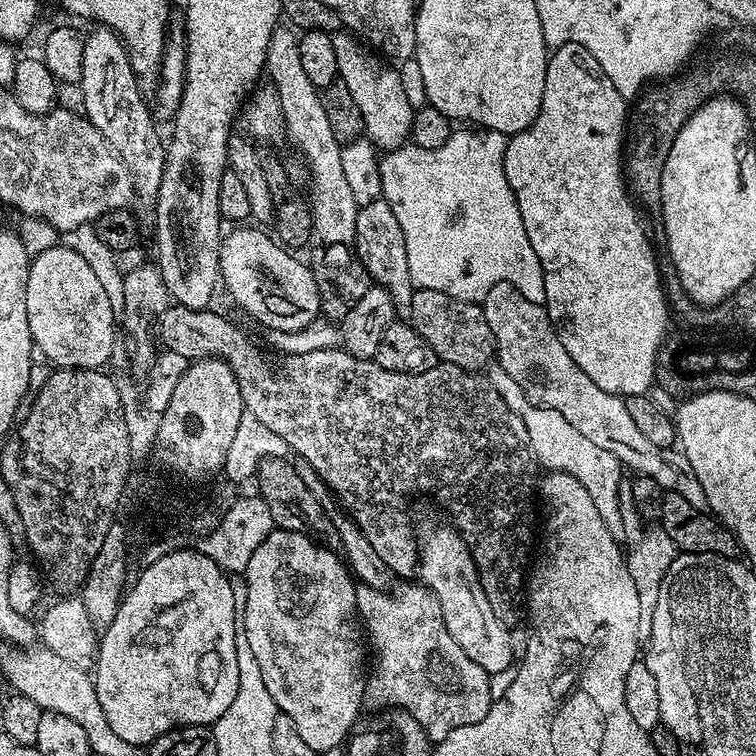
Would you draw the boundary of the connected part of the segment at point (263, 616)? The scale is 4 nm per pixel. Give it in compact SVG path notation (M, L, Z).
M275 527L254 550L242 576L248 585L246 639L250 641L254 658L262 669L262 682L266 682L266 690L270 690L277 709L294 721L298 735L313 750L340 748L353 735L360 708L365 707L366 636L356 610L358 584L348 564L335 554L328 546L303 532Z

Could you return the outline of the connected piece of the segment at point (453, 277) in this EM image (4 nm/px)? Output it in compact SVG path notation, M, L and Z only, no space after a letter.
M464 126L453 131L446 142L437 148L418 148L401 146L392 151L385 151L380 156L380 177L382 178L382 199L394 210L394 218L398 218L398 226L402 226L402 238L406 238L406 262L410 262L410 278L413 289L442 290L442 294L450 294L450 298L458 298L462 302L480 304L498 282L510 282L522 294L522 298L530 298L530 302L544 304L546 298L546 282L542 274L542 262L538 262L538 254L534 254L534 246L530 246L530 238L526 238L526 226L522 222L522 214L518 214L518 202L514 198L514 190L510 190L510 182L506 182L504 159L509 137L500 132L492 132L488 128Z

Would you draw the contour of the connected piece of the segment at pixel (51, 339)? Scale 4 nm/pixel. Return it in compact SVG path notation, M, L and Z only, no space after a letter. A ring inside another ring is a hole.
M57 246L46 250L45 253L38 254L31 257L28 265L28 277L26 278L26 322L30 322L30 334L32 335L32 342L37 353L40 352L45 361L49 365L56 368L95 368L97 370L105 367L104 363L112 356L112 351L116 348L116 332L118 336L118 313L110 306L109 297L105 293L105 289L101 283L98 282L97 275L91 270L90 265L86 262L86 258L82 254L76 252L72 248Z

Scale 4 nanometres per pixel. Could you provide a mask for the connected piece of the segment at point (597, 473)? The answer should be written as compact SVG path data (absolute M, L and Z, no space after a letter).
M496 366L491 369L491 372L490 379L494 390L498 390L498 394L504 399L506 406L510 406L510 410L514 410L514 414L518 414L518 418L522 418L522 422L530 434L532 455L543 467L545 464L545 469L565 472L578 478L578 482L582 482L582 486L586 486L586 494L590 494L590 498L594 498L594 506L598 506L598 514L602 514L608 527L613 530L619 529L622 524L622 511L620 512L622 465L620 460L614 458L614 454L610 454L610 450L602 450L596 443L590 442L590 438L582 438L581 432L573 426L571 420L567 420L560 412L555 412L552 408L542 408L540 405L530 402L526 398L526 394L522 394L522 386L518 386L518 382L514 382L514 378L510 378L510 374L506 374L506 370Z

